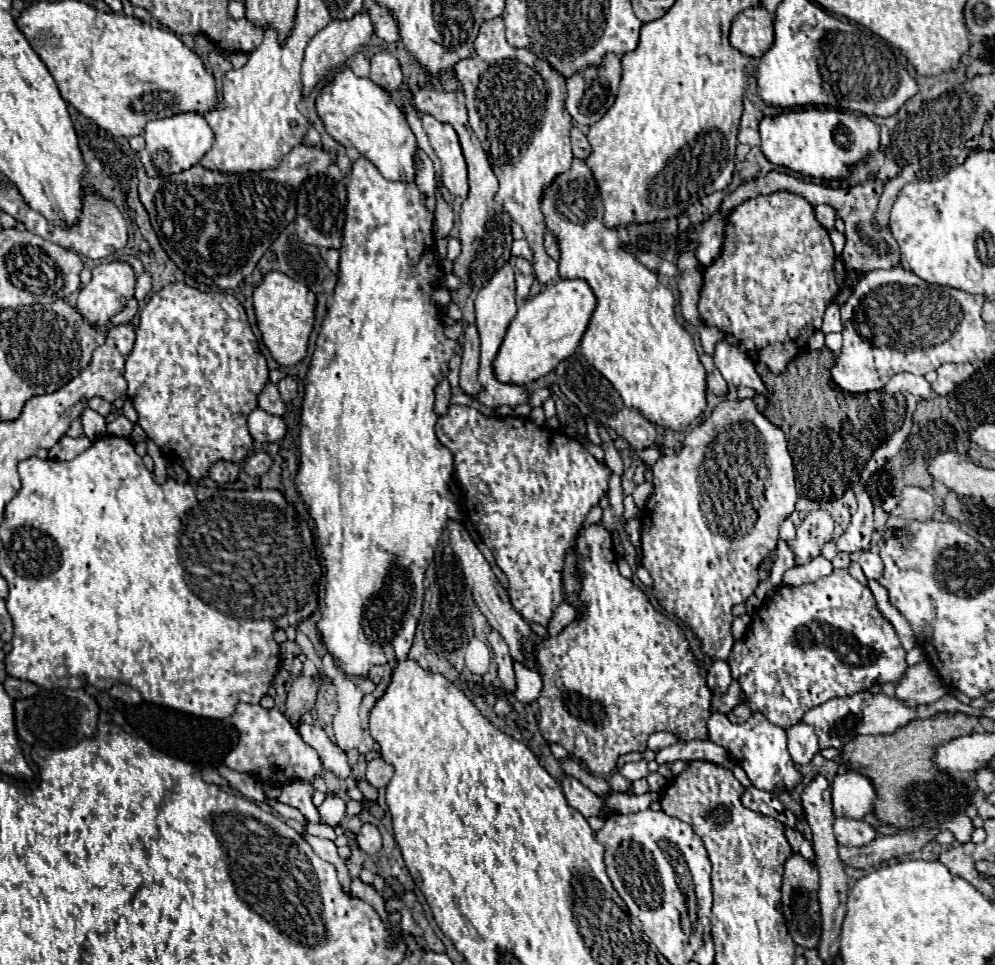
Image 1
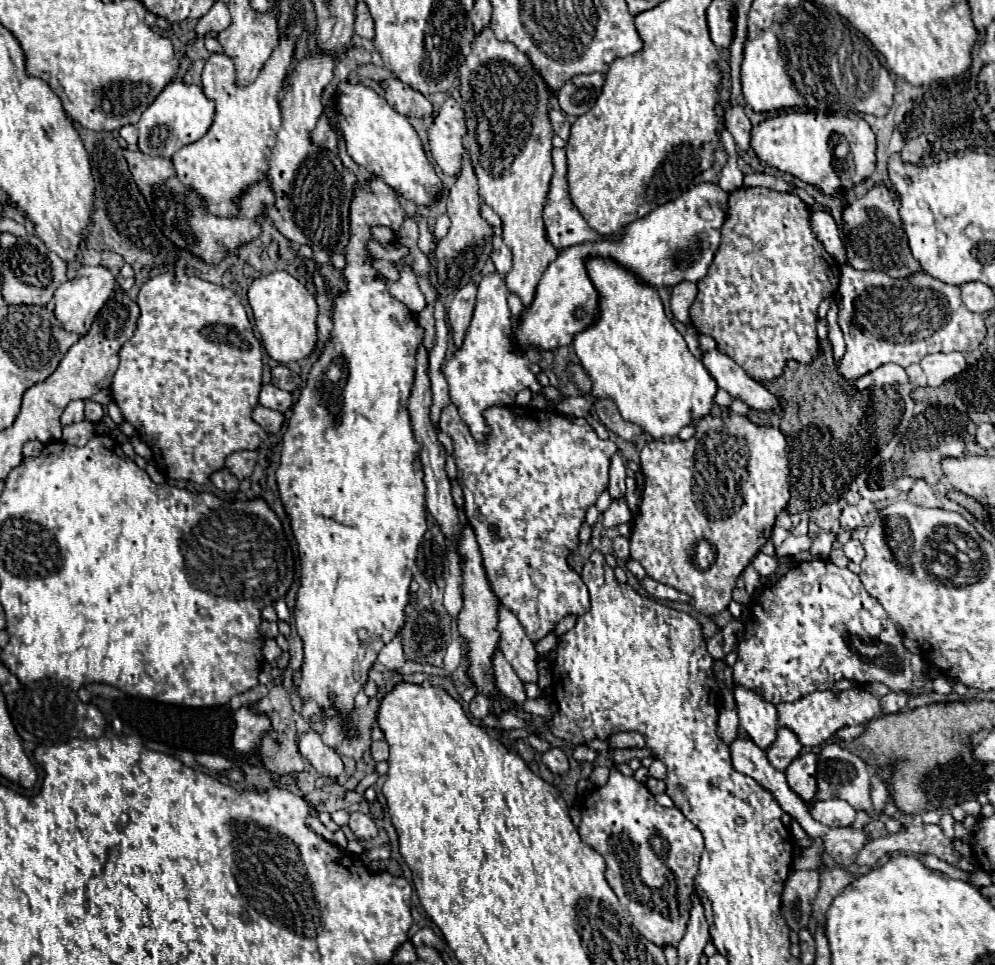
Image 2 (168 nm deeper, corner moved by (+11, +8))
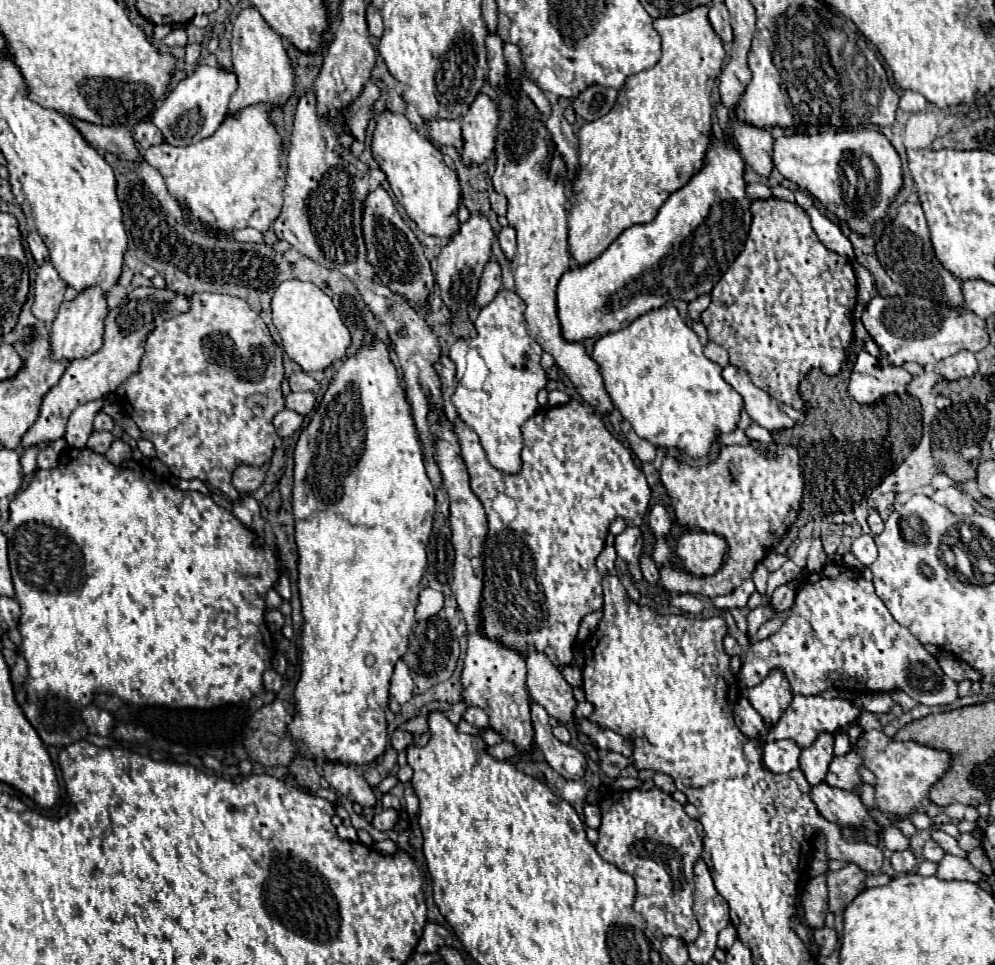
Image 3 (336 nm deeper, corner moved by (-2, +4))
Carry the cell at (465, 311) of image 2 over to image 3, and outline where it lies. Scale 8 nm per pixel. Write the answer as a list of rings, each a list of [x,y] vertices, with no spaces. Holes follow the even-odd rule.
[[[491,258],[489,264],[485,264],[485,272],[481,276],[481,286],[475,296],[475,304],[479,308],[487,306],[495,298],[495,294],[499,292],[499,286],[501,286],[501,266],[495,258]]]

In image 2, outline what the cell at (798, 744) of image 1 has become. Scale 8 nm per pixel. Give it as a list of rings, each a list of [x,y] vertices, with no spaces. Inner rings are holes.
[[[780,728],[776,746],[770,746],[766,750],[766,756],[774,768],[784,770],[800,754],[800,750],[802,750],[802,744],[800,744],[798,736],[790,728]]]

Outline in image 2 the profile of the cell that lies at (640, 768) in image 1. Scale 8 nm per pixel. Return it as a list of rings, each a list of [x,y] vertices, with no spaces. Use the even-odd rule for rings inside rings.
[[[612,766],[608,784],[594,790],[586,798],[578,832],[580,838],[606,860],[606,880],[620,904],[632,914],[638,932],[660,948],[676,946],[686,932],[692,910],[694,880],[700,856],[704,852],[700,830],[678,808],[658,806],[642,782],[638,782],[634,776],[624,776],[616,766]]]

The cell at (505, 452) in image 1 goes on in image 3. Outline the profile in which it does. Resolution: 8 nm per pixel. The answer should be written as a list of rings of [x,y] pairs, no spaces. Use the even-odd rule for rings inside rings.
[[[571,400],[565,406],[541,408],[523,424],[523,468],[515,476],[503,474],[489,464],[477,434],[467,424],[457,420],[455,432],[461,442],[461,456],[469,470],[471,490],[481,500],[489,522],[489,532],[483,544],[485,588],[481,592],[485,636],[489,636],[489,640],[501,640],[501,644],[509,644],[509,648],[517,648],[521,654],[535,648],[557,668],[567,666],[573,660],[573,642],[577,638],[579,622],[585,614],[603,608],[601,576],[595,560],[605,546],[609,524],[611,520],[623,518],[627,526],[639,526],[649,508],[651,488],[647,486],[643,472],[635,466],[631,452],[611,436],[603,420],[591,408],[577,400]],[[501,492],[517,500],[519,514],[511,524],[503,524],[499,514],[491,508],[493,498]]]

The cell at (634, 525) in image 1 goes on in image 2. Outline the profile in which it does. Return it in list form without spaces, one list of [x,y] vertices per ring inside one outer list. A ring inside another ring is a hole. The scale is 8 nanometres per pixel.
[[[616,536],[616,540],[612,540],[612,542],[614,542],[614,554],[616,554],[618,558],[626,560],[626,558],[630,556],[630,550],[628,550],[628,538],[626,538],[626,536]]]

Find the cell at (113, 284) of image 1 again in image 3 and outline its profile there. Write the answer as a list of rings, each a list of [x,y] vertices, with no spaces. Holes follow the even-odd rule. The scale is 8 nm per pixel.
[[[87,288],[77,294],[75,300],[63,302],[49,336],[49,358],[55,362],[73,362],[77,358],[87,358],[97,352],[103,344],[103,320],[107,316],[107,298],[101,288]]]

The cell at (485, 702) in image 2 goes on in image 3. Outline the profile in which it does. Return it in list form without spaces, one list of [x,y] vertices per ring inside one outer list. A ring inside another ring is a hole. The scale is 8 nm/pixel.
[[[467,708],[463,714],[463,720],[467,720],[471,726],[481,728],[481,730],[489,726],[489,718],[487,718],[485,710],[481,710],[481,708]]]

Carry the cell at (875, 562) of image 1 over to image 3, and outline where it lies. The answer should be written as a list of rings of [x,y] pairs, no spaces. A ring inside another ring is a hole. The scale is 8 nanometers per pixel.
[[[863,534],[859,538],[853,540],[851,544],[851,554],[863,564],[863,566],[871,566],[877,558],[877,546],[873,542],[871,534]]]

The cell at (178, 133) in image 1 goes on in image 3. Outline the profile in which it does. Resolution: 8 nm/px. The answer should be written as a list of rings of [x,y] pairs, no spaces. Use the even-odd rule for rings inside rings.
[[[201,64],[191,76],[183,78],[155,112],[153,124],[163,132],[171,146],[189,146],[209,138],[225,120],[231,94],[237,90],[237,74],[231,68]]]

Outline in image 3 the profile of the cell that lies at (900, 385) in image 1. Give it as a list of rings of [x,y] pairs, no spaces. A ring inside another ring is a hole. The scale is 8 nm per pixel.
[[[869,352],[857,356],[855,368],[849,380],[849,394],[859,404],[873,404],[887,394],[893,394],[899,388],[905,388],[911,382],[911,374],[903,368],[877,368],[877,358]]]

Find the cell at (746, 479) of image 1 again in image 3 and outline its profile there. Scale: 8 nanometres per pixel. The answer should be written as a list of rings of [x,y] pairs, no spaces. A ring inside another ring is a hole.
[[[753,442],[751,446],[725,446],[715,462],[701,468],[681,464],[667,456],[661,466],[661,480],[673,500],[679,524],[719,534],[728,546],[722,568],[712,576],[697,578],[685,570],[675,570],[673,566],[661,568],[659,584],[671,592],[703,594],[711,598],[731,594],[743,580],[751,578],[755,566],[781,540],[801,508],[803,480],[799,454],[793,446],[763,446],[759,442]],[[759,450],[777,452],[779,458],[767,460]]]

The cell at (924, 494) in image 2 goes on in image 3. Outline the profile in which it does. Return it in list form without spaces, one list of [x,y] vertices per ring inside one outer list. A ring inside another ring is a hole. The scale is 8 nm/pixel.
[[[945,488],[945,490],[937,490],[933,494],[933,500],[947,506],[951,512],[955,514],[965,514],[971,516],[975,514],[975,508],[971,504],[971,500],[967,498],[967,494],[961,488]]]

